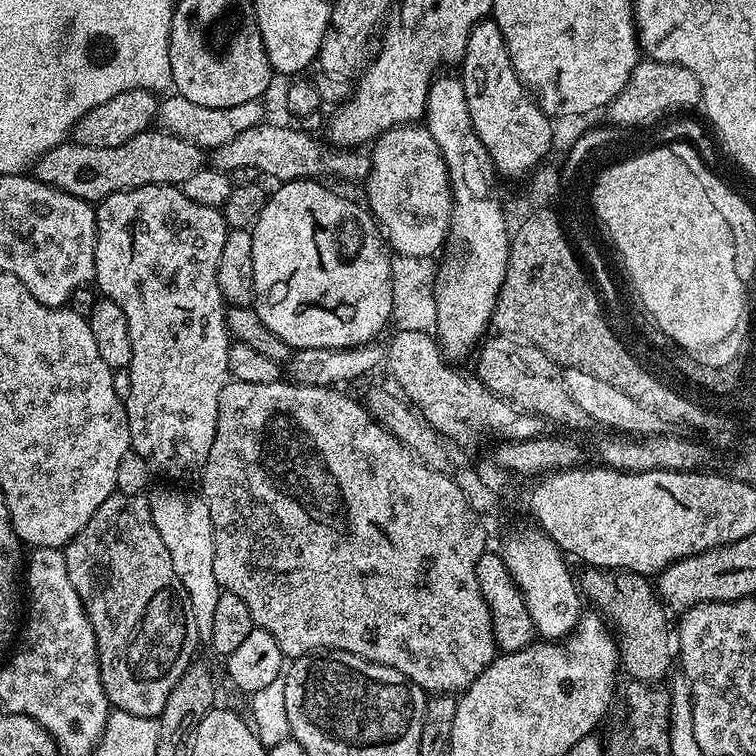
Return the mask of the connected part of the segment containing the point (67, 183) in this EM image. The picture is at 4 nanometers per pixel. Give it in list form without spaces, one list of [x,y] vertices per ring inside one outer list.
[[[149,130],[122,142],[122,146],[99,148],[65,142],[54,146],[41,156],[34,165],[35,179],[62,190],[79,200],[99,202],[110,194],[125,192],[131,188],[175,184],[179,186],[194,174],[194,170],[205,167],[205,153],[194,142],[186,142],[163,130]]]

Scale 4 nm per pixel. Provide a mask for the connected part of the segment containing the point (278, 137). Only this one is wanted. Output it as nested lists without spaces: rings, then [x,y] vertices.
[[[261,122],[242,130],[238,138],[230,138],[221,148],[215,149],[210,156],[211,167],[220,172],[231,174],[242,166],[254,166],[257,173],[273,176],[276,182],[307,180],[309,178],[328,178],[337,176],[340,180],[367,181],[372,165],[367,155],[360,150],[337,148],[315,135],[301,132],[299,127],[287,128],[284,124]]]

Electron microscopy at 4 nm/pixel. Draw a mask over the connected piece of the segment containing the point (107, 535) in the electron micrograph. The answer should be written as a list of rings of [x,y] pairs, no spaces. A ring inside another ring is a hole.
[[[116,492],[98,510],[94,518],[78,530],[78,534],[62,551],[66,558],[66,574],[70,574],[70,586],[78,590],[78,598],[90,618],[90,626],[96,639],[96,653],[102,674],[102,686],[106,690],[109,705],[117,712],[129,712],[139,716],[159,717],[170,690],[182,678],[182,674],[194,663],[192,656],[198,644],[191,602],[187,592],[174,572],[170,553],[155,529],[148,505],[149,497],[127,496]]]

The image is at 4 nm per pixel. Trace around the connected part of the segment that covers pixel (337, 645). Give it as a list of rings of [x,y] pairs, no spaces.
[[[229,379],[225,383],[222,394],[218,398],[218,426],[214,434],[214,446],[210,446],[210,458],[206,458],[204,467],[198,476],[198,479],[200,479],[200,486],[198,488],[210,512],[210,524],[213,526],[214,576],[217,578],[217,582],[223,591],[230,594],[238,594],[238,598],[242,598],[242,602],[246,602],[246,610],[250,610],[250,618],[253,625],[266,630],[266,634],[270,634],[270,638],[274,638],[274,642],[278,642],[278,650],[282,650],[285,658],[295,658],[304,656],[307,652],[319,652],[321,650],[349,652],[355,656],[361,656],[364,660],[398,670],[398,674],[410,678],[410,682],[414,682],[419,688],[423,688],[425,693],[459,694],[468,688],[470,682],[474,682],[474,678],[478,678],[478,674],[482,674],[482,670],[486,670],[486,666],[490,666],[490,662],[495,660],[498,655],[496,639],[492,633],[490,612],[482,598],[482,590],[478,590],[476,567],[478,566],[478,558],[482,558],[482,554],[486,550],[486,544],[484,544],[484,524],[480,521],[483,520],[481,513],[475,512],[468,505],[466,494],[462,494],[462,490],[451,475],[447,476],[449,474],[447,471],[429,468],[423,459],[418,458],[416,453],[410,451],[394,434],[388,431],[388,429],[383,428],[371,416],[359,399],[358,401],[351,400],[344,392],[346,391],[337,390],[335,387],[319,388],[318,386],[306,386],[305,384],[285,382],[283,379],[275,380],[269,384],[238,382],[233,379]]]

